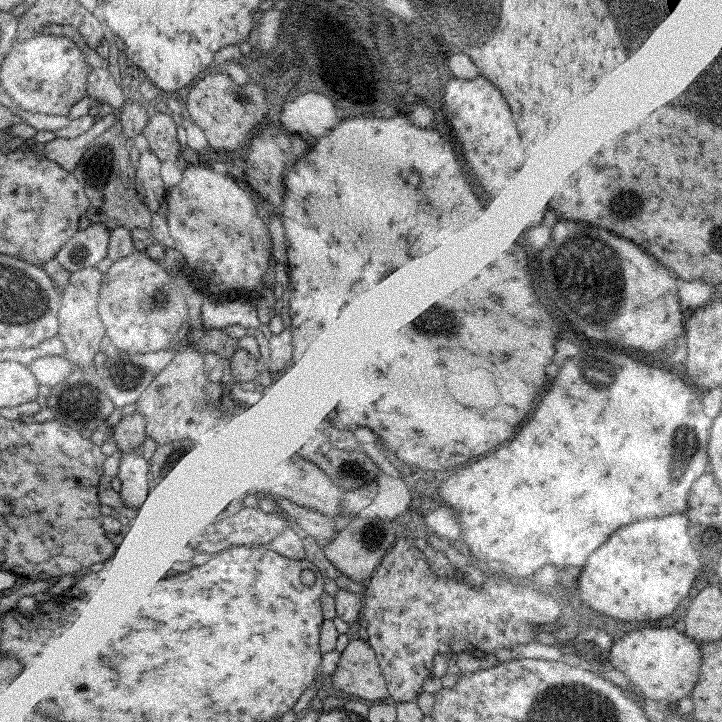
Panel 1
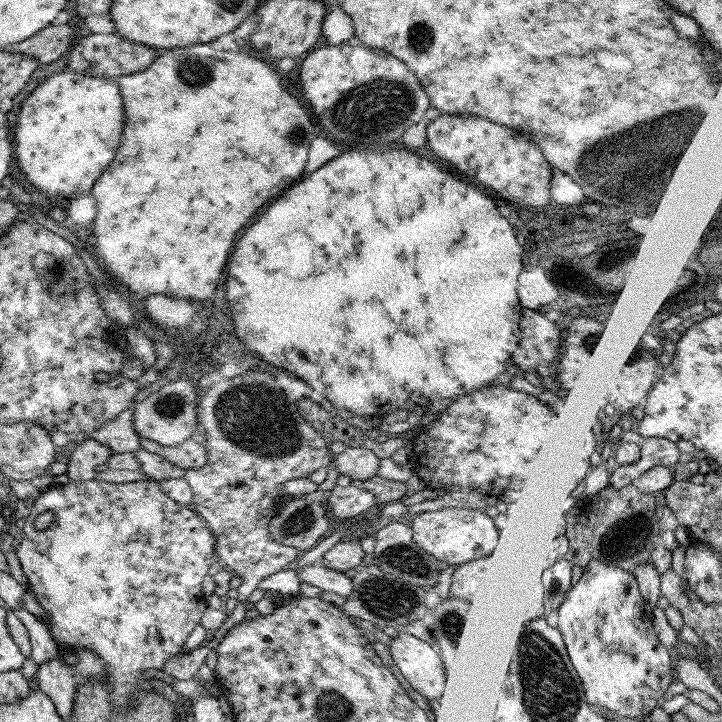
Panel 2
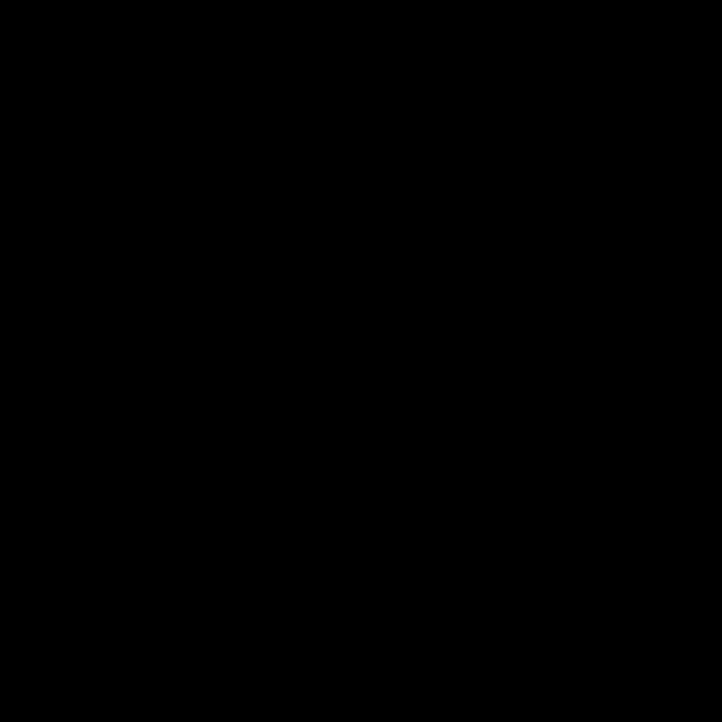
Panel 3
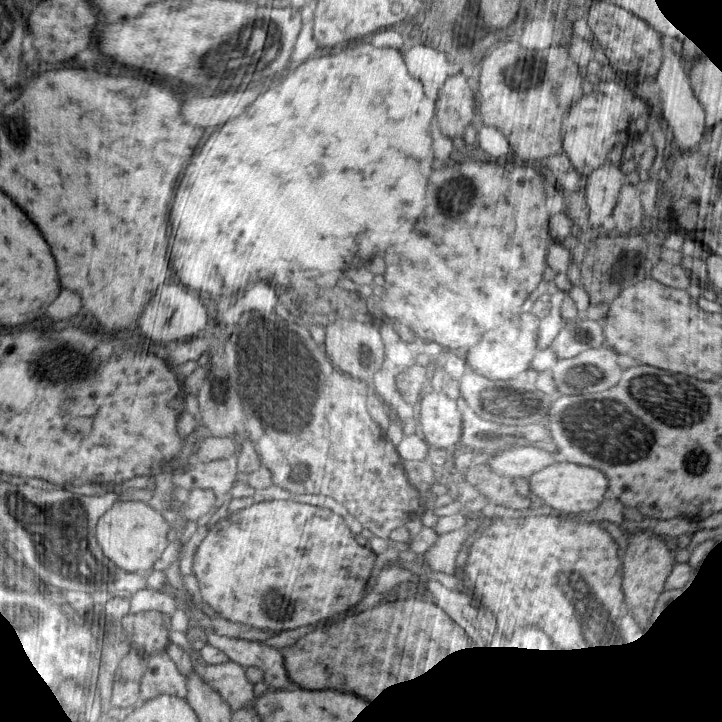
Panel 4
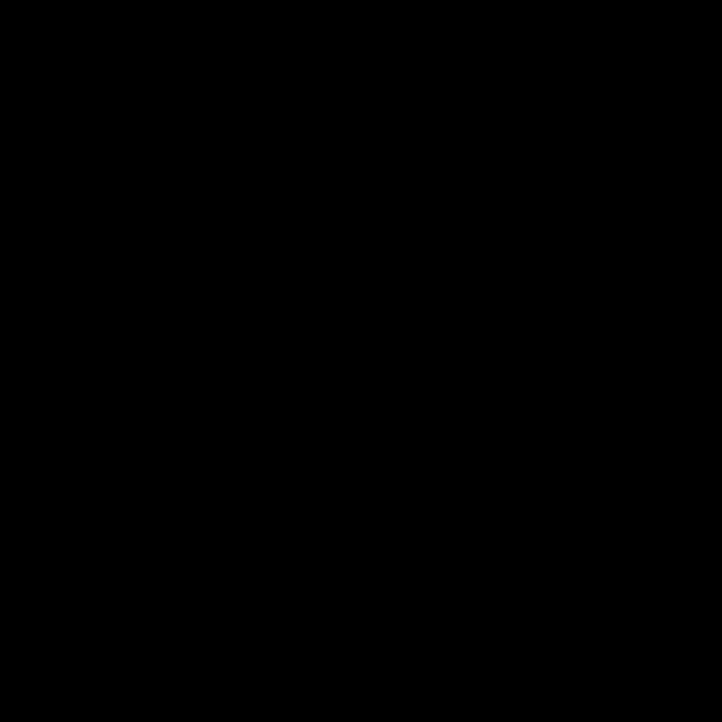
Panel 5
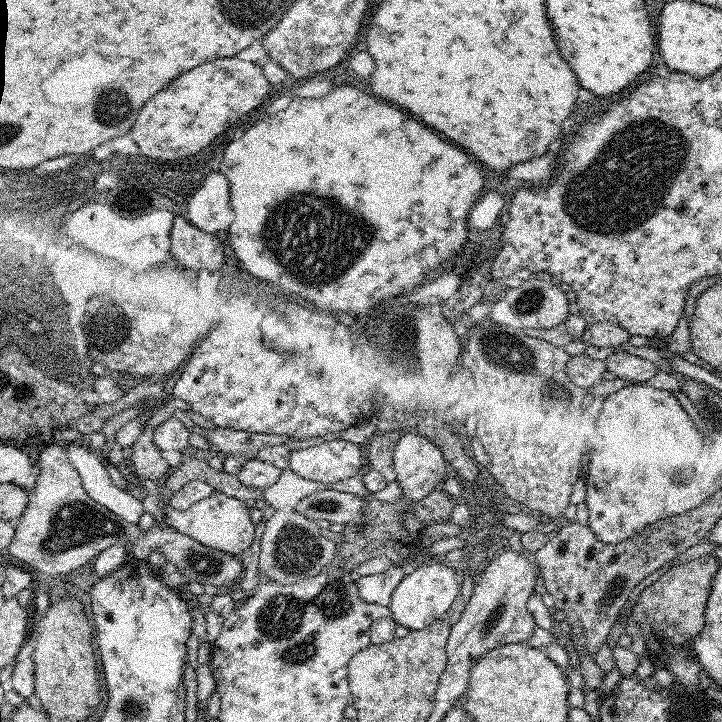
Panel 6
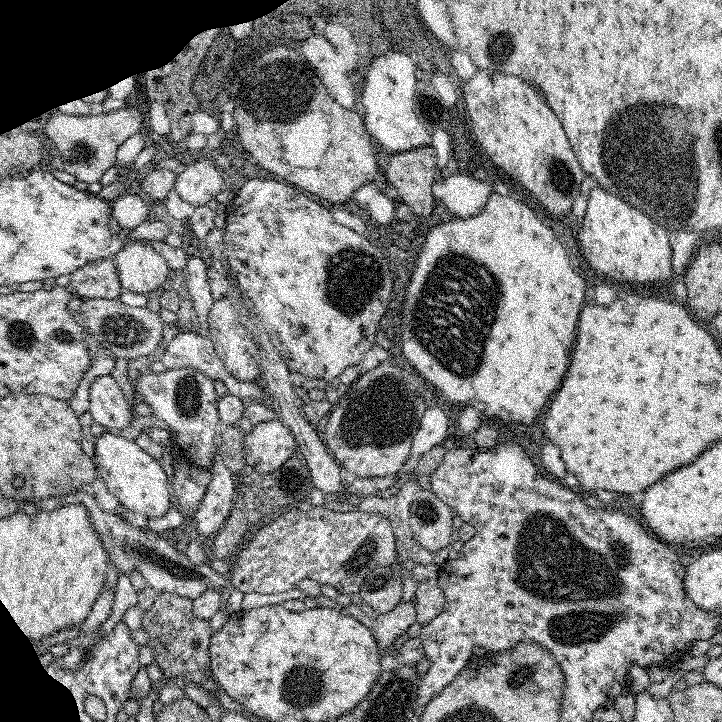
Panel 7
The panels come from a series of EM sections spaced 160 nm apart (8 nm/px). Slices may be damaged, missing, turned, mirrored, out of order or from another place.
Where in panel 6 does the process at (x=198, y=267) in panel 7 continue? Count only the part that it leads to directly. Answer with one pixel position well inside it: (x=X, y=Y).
(x=257, y=474)

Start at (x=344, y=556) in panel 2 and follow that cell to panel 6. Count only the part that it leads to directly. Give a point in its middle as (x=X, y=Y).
(x=420, y=467)

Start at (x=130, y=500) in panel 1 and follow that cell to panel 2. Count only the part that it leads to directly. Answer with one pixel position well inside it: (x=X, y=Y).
(x=332, y=581)

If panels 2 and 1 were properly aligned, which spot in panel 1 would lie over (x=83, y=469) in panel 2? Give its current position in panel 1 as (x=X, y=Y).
(x=339, y=615)

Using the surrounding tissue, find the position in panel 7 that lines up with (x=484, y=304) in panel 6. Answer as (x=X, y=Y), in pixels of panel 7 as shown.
(x=411, y=480)

